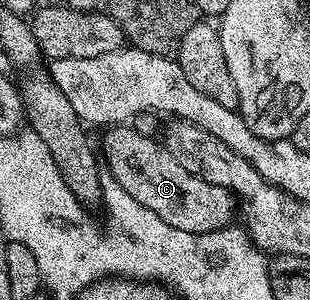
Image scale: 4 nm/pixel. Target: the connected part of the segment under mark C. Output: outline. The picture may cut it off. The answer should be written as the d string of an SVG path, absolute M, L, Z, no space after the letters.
M128 124L113 125L104 132L106 134L102 140L106 145L109 175L122 189L176 230L212 233L231 225L238 204L230 189L216 186L202 176L190 173L176 160L165 143L143 136L140 131L130 127Z

